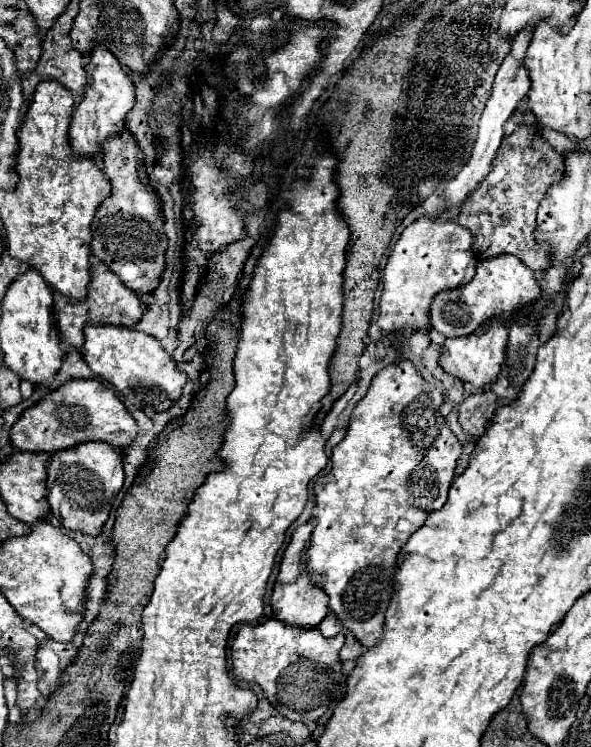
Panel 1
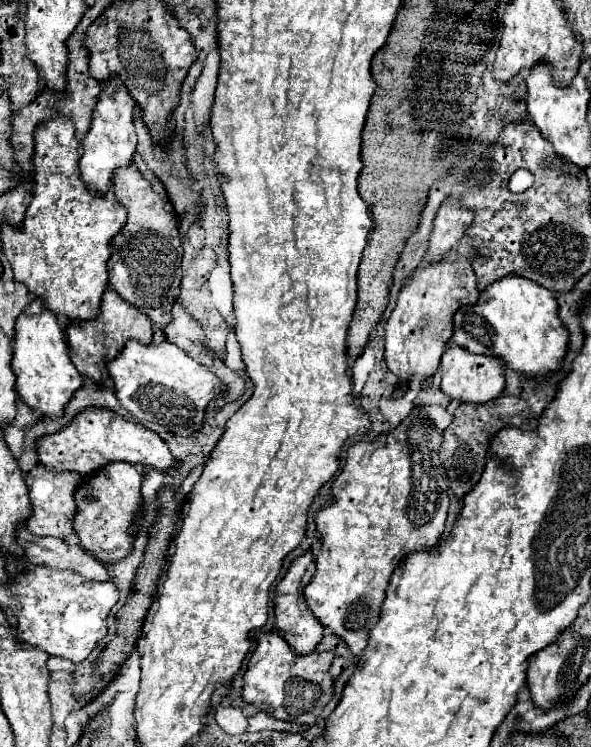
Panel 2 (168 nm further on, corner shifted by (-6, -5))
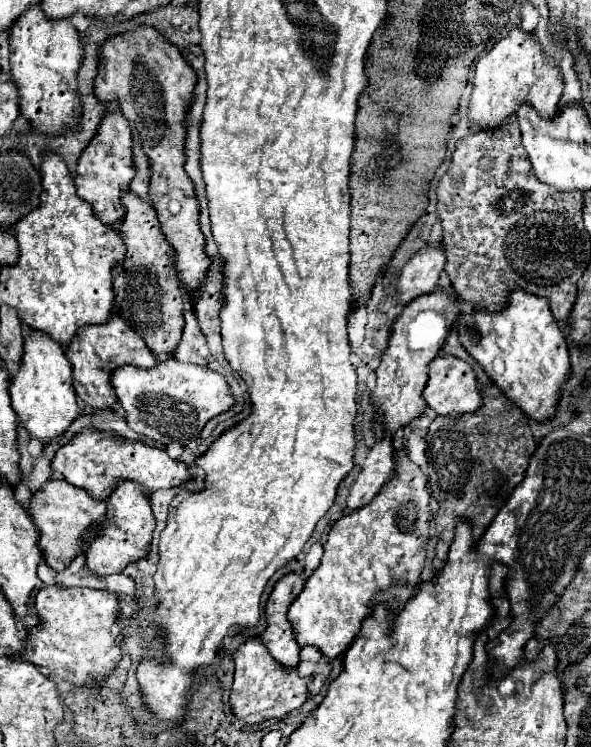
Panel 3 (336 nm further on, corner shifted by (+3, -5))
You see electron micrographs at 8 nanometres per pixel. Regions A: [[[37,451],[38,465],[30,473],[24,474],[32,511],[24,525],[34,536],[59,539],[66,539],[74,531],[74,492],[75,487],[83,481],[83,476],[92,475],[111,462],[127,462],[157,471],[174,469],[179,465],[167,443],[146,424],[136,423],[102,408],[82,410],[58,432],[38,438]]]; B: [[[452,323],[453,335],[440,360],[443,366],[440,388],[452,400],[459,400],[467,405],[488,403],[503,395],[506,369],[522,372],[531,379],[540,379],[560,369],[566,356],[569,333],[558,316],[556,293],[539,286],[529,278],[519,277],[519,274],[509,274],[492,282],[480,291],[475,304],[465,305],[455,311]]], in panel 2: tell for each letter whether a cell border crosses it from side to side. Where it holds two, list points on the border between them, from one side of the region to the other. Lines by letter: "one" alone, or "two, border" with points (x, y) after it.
A: two, border (38, 463), (43, 463), (51, 468), (71, 470), (82, 476)
B: two, border (451, 341), (475, 353), (497, 355), (504, 362), (506, 368)

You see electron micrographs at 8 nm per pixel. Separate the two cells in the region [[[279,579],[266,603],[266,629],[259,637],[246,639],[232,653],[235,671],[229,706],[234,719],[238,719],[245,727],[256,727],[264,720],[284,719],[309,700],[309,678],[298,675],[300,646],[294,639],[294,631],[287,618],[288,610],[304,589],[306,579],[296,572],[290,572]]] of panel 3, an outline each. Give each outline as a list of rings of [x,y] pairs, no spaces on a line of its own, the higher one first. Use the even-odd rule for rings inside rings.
[[[290,572],[279,578],[266,603],[266,629],[259,635],[264,646],[285,668],[297,668],[300,658],[300,646],[294,639],[287,615],[292,602],[304,589],[306,579],[296,572]]]
[[[260,637],[248,638],[232,653],[235,666],[233,686],[229,696],[229,706],[243,726],[256,727],[264,720],[284,719],[290,712],[300,709],[309,700],[309,678],[298,675],[297,668],[285,668],[272,658]]]

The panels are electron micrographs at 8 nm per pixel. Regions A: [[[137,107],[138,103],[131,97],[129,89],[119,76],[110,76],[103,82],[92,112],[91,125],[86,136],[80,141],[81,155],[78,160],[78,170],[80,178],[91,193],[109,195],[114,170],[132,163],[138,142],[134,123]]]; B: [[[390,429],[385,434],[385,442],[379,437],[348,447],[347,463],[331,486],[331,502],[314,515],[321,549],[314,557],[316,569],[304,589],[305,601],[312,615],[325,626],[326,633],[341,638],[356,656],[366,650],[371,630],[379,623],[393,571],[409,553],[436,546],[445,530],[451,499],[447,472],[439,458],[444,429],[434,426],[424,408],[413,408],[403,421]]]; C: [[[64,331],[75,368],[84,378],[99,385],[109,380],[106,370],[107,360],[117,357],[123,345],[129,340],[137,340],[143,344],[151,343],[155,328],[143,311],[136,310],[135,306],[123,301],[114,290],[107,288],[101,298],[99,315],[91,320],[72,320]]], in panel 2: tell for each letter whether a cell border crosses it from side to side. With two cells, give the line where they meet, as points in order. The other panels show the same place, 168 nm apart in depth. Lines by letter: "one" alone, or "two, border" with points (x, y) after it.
A: one
B: one
C: one

